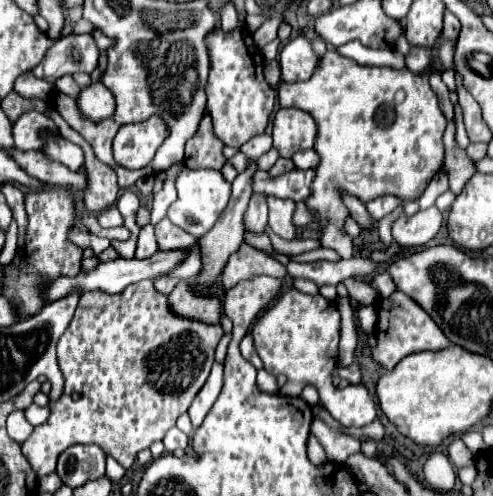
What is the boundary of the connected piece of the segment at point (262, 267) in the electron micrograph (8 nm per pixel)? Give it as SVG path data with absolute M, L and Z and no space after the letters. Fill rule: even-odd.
M243 244L227 262L223 276L221 276L221 286L223 290L229 290L237 286L243 280L251 280L255 276L273 276L283 280L287 276L287 270L283 264L279 264L275 258L267 256L265 252L259 252L251 248L249 244Z

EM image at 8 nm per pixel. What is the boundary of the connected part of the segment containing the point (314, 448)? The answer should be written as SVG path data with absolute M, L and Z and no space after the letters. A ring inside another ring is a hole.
M315 438L309 440L309 458L315 466L323 466L327 462L327 456L325 456L325 450Z

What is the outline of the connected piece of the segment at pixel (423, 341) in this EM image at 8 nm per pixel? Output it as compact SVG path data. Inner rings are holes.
M395 292L391 298L383 298L379 304L379 322L377 322L377 332L379 334L379 344L377 348L373 348L373 360L379 362L385 370L393 370L393 366L413 354L413 352L421 352L421 350L443 350L447 348L451 342L445 338L445 334L441 332L441 328L435 324L435 320L409 296L405 296L403 292Z

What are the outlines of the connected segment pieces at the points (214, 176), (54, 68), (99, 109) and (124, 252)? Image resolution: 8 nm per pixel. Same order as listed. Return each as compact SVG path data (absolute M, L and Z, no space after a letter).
M183 168L179 172L177 178L177 200L171 204L167 218L183 228L185 232L201 238L205 232L209 232L209 228L213 228L213 224L217 222L217 218L221 216L221 212L227 208L227 202L231 198L231 184L223 178L221 172L213 172L213 170L191 170L191 168Z
M91 34L65 36L47 50L47 58L43 62L45 68L43 74L39 74L39 78L45 76L45 80L55 82L65 74L75 74L75 72L91 74L97 66L97 58L99 50Z
M101 82L83 88L77 98L77 104L87 118L95 118L95 116L99 118L101 114L115 112L115 96Z
M133 232L133 236L127 242L113 242L113 244L115 244L117 252L123 258L133 258L133 254L135 254L135 240L137 240L137 232Z

